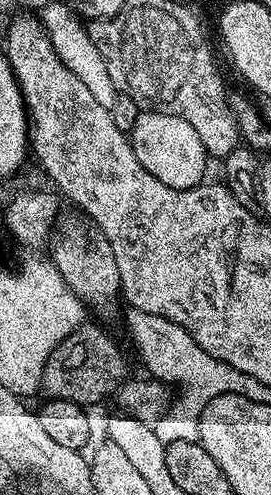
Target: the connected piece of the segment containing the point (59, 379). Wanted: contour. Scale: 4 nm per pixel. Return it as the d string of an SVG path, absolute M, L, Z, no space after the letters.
M82 326L76 328L65 339L43 366L41 375L42 393L51 400L63 402L75 402L82 406L97 404L116 393L117 388L124 380L130 379L129 360L125 352L104 332L101 328L88 328Z

